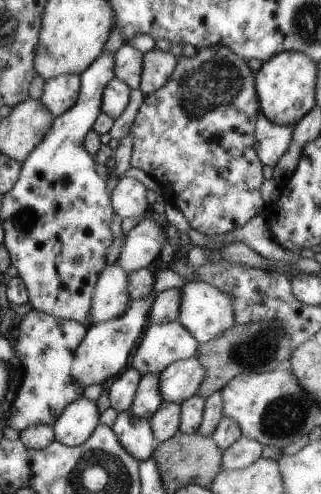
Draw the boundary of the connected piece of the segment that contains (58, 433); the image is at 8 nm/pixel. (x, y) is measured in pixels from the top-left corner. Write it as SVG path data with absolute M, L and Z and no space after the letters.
M82 396L60 414L53 425L55 440L68 447L83 444L100 425L97 402Z

